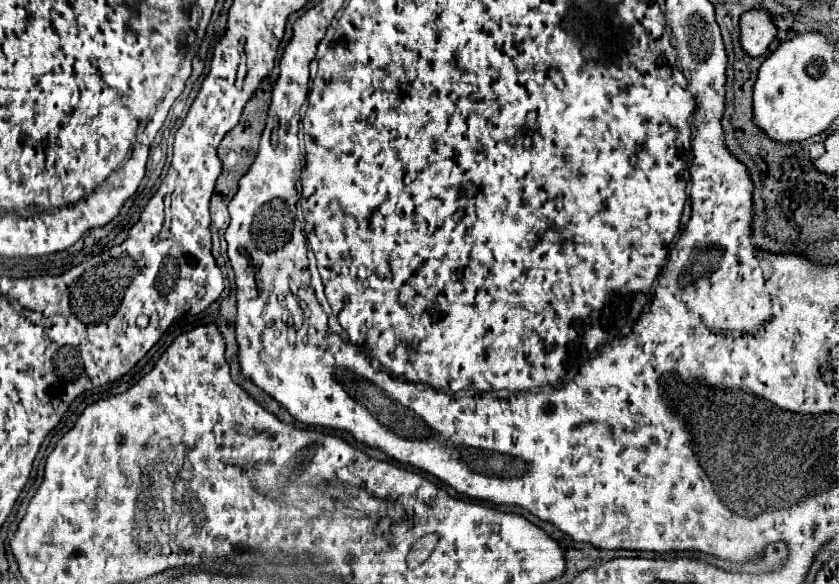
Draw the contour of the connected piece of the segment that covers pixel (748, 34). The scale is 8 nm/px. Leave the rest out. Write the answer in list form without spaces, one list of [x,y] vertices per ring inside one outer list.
[[[750,9],[740,17],[740,43],[750,57],[766,53],[776,33],[778,27],[768,9]]]

